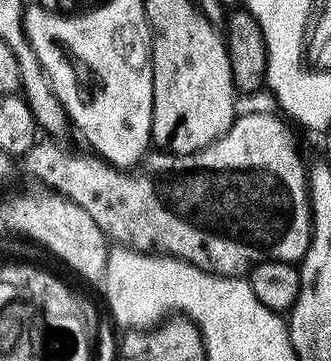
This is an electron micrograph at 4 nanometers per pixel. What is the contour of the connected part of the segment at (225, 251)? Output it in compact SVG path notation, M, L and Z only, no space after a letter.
M248 112L245 116L244 113L237 115L230 126L230 130L226 130L226 134L219 136L210 146L206 146L197 152L182 154L181 156L176 155L174 152L163 150L153 151L144 157L137 172L116 168L114 165L109 164L107 160L101 160L99 156L88 150L75 152L74 149L60 144L64 142L56 138L37 139L34 147L22 157L22 164L24 164L25 170L36 179L33 181L39 182L43 187L58 193L60 196L65 196L67 200L72 200L78 206L82 206L82 210L86 210L86 214L90 214L90 218L94 218L94 222L98 222L98 226L104 231L104 235L108 237L109 241L115 242L117 245L133 248L135 251L174 256L185 260L187 263L192 263L204 272L211 272L216 276L240 278L251 272L255 264L261 264L264 260L277 260L287 264L299 262L310 246L312 208L308 204L306 164L300 161L300 156L296 153L296 144L292 141L292 136L288 133L287 126L283 124L285 121L279 115L276 116L271 116L268 112Z

